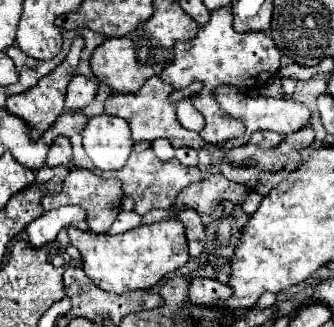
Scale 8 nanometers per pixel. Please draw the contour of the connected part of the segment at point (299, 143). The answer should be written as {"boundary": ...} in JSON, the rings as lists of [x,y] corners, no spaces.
{"boundary":[[[306,126],[306,128],[302,128],[302,130],[292,132],[292,134],[288,134],[288,136],[286,136],[286,138],[284,138],[284,142],[282,142],[280,152],[294,152],[294,150],[302,152],[304,148],[312,146],[312,142],[314,142],[314,140],[316,140],[316,138],[314,138],[314,130],[312,130],[310,126]]]}

